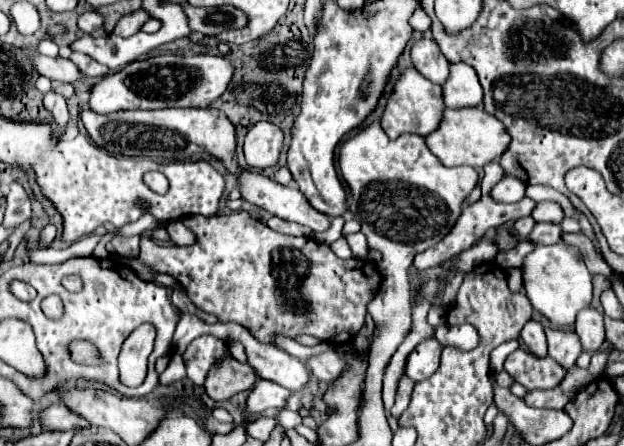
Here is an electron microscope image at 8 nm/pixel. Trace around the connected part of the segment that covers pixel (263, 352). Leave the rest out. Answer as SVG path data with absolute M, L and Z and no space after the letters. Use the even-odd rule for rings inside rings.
M241 327L241 343L245 345L249 365L257 371L261 379L275 381L289 391L303 391L309 383L309 369L299 359L291 357L275 345L263 345L251 337L247 329Z

